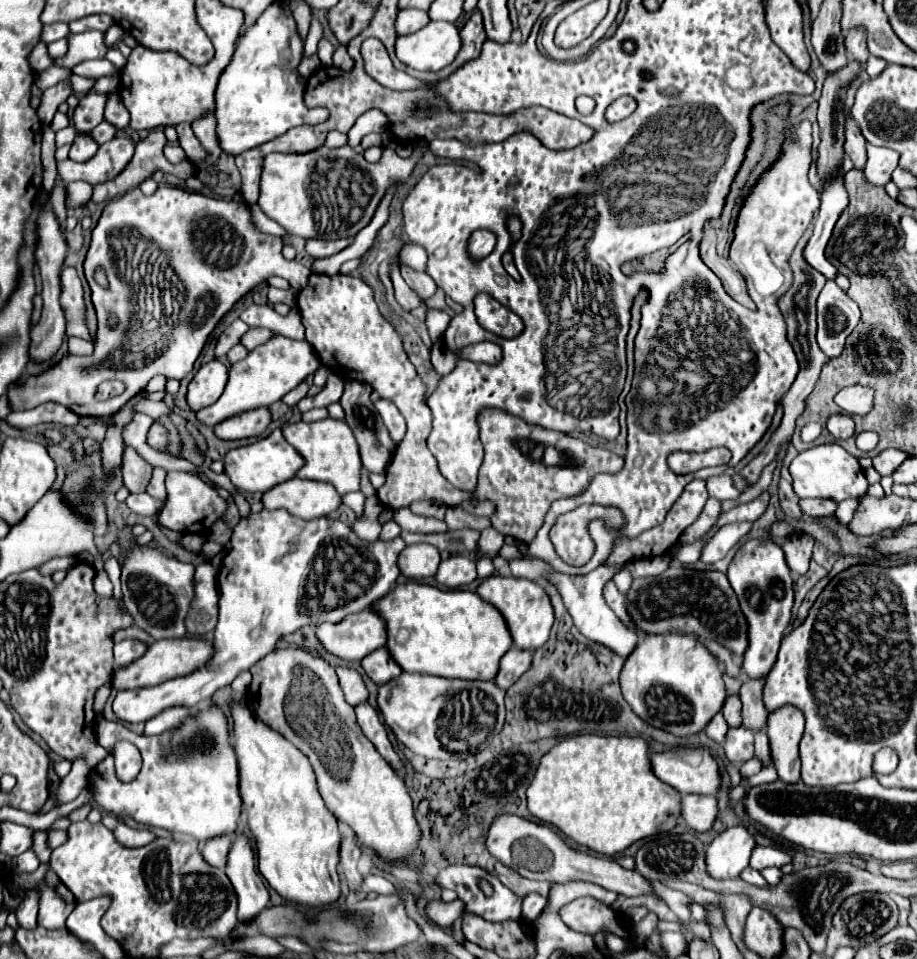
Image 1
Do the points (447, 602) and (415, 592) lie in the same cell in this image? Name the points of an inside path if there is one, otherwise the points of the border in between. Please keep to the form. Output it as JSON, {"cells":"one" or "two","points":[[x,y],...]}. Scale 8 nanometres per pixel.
{"cells":"one","points":[[432,593]]}

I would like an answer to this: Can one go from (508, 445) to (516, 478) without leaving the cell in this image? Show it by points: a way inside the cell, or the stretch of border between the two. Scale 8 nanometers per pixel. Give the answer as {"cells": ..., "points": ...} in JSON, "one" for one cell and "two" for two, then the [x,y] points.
{"cells":"one","points":[[514,471]]}

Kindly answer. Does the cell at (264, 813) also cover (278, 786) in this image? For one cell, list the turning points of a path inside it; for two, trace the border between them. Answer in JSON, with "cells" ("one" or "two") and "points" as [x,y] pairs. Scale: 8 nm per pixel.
{"cells":"one","points":[[267,798]]}

